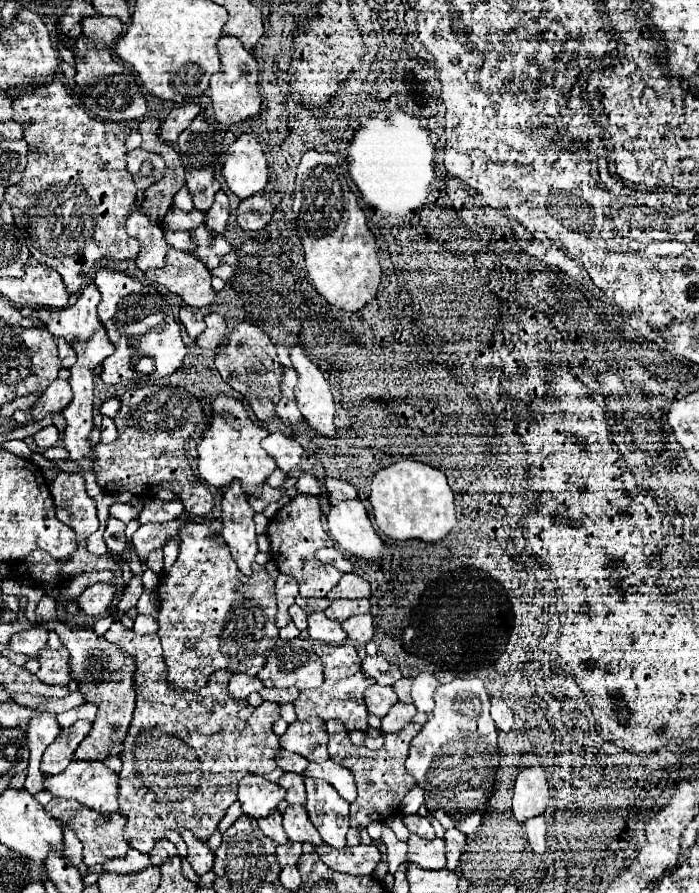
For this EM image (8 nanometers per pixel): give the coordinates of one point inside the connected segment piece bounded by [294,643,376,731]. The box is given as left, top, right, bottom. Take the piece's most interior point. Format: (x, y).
(341, 696)

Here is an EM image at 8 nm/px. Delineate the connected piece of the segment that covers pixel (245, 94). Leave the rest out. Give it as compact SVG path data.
M228 35L220 37L218 51L220 51L220 59L222 59L222 69L220 69L220 73L212 75L212 79L210 79L210 99L214 103L216 121L224 123L224 125L232 125L232 123L240 123L240 121L252 117L252 113L254 111L258 113L258 109L260 109L260 105L248 103L248 101L262 103L260 91L258 91L258 63L242 47L242 43L236 37L228 37Z

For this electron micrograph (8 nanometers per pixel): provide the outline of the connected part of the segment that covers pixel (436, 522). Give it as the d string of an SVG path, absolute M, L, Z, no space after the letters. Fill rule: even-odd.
M398 461L372 479L370 493L376 525L392 539L422 539L422 541L440 541L456 527L454 511L454 493L448 485L446 475L418 461Z

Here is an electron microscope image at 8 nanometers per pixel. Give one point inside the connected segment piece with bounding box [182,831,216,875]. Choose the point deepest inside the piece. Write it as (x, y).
(201, 858)

